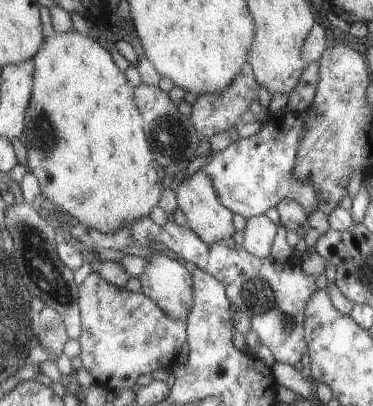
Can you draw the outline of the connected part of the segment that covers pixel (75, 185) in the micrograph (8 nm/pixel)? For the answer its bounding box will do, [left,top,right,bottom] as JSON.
[23,29,164,233]

